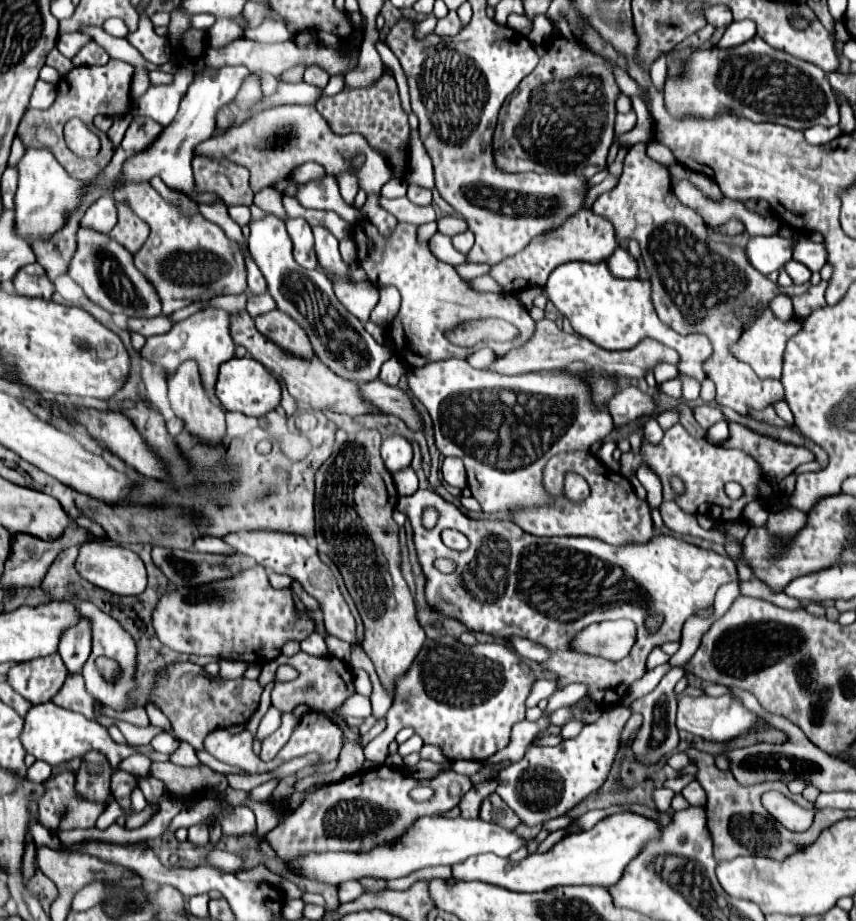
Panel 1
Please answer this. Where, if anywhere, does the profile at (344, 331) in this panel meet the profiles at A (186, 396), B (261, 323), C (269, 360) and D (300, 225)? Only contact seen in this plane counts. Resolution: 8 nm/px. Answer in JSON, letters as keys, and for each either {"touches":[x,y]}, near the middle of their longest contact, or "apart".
{"A":"apart","B":{"touches":[301,327]},"C":{"touches":[334,372]},"D":{"touches":[292,253]}}

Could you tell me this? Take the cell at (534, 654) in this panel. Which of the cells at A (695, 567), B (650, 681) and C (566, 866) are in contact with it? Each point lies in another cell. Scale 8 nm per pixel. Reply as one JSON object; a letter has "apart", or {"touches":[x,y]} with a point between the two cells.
{"A":{"touches":[536,642]},"B":"apart","C":"apart"}

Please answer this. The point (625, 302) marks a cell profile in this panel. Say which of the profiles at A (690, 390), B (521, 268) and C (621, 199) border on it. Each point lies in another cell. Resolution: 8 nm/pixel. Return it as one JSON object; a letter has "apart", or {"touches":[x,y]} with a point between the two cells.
{"A":{"touches":[690,376]},"B":{"touches":[570,261]},"C":{"touches":[679,332]}}

